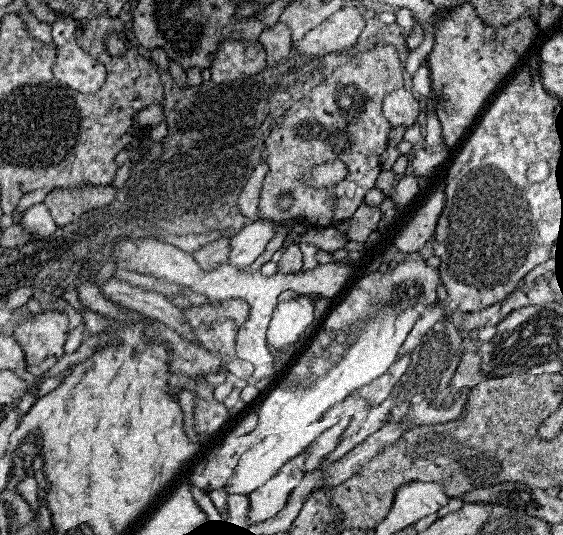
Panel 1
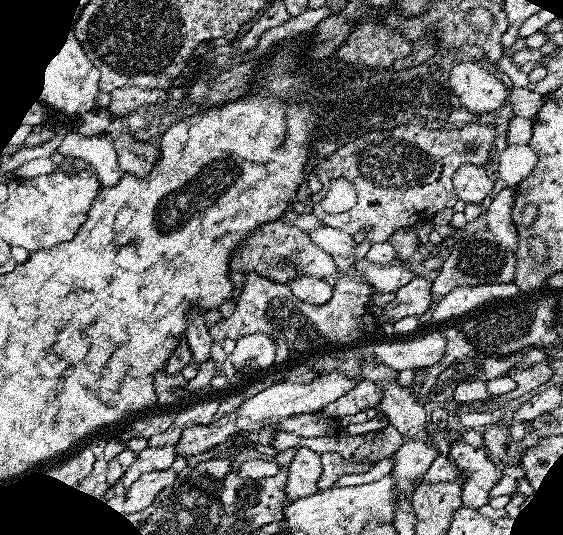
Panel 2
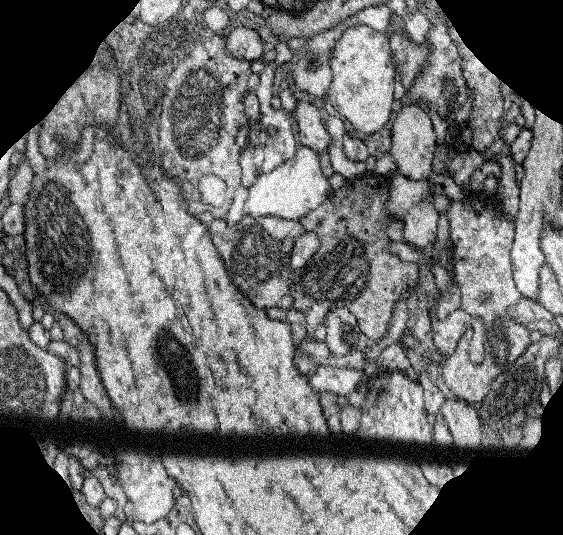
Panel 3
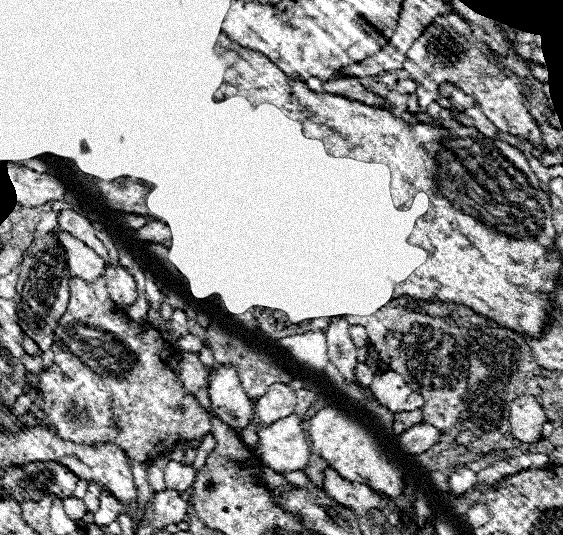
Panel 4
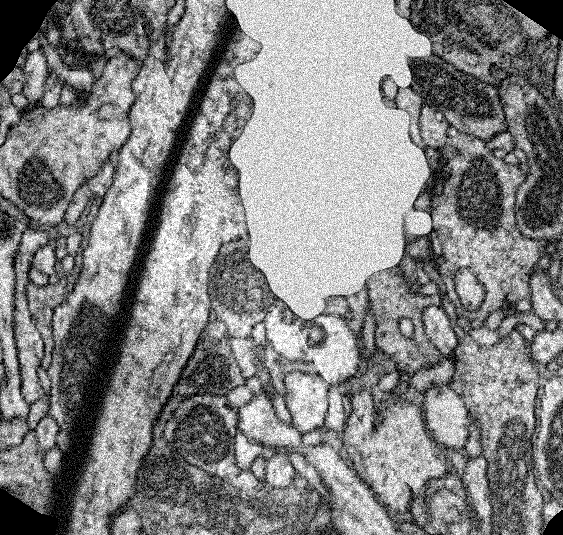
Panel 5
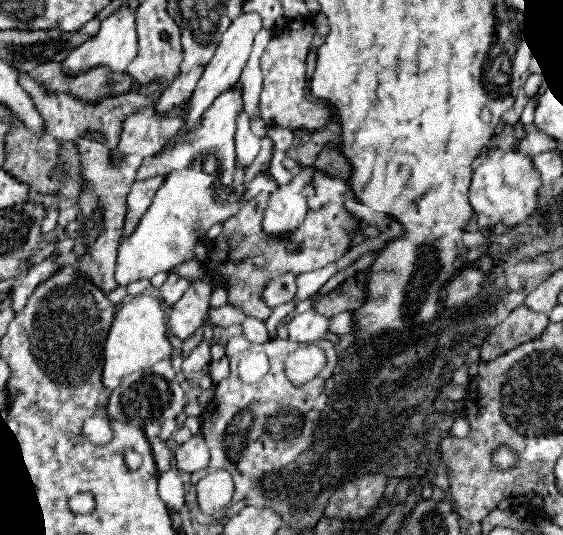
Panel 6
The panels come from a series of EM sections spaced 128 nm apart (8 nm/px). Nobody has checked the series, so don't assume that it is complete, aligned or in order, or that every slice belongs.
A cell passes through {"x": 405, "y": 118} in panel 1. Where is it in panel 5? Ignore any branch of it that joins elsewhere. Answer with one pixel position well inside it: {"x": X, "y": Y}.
{"x": 281, "y": 472}

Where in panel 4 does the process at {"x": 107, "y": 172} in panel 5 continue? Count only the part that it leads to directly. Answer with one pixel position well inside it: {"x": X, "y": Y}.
{"x": 350, "y": 87}

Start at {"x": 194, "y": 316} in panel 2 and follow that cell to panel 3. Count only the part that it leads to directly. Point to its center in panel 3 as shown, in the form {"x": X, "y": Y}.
{"x": 347, "y": 379}

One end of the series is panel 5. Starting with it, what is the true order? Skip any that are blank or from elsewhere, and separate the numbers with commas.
5, 4, 3, 2, 6, 1

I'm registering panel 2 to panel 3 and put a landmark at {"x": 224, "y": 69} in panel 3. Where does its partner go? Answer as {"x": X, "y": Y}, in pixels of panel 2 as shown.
{"x": 451, "y": 174}

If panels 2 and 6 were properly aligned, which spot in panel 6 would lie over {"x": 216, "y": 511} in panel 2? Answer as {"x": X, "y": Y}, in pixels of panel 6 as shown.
{"x": 180, "y": 14}

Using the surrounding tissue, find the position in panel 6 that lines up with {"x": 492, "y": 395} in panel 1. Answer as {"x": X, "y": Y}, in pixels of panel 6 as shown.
{"x": 77, "y": 156}

